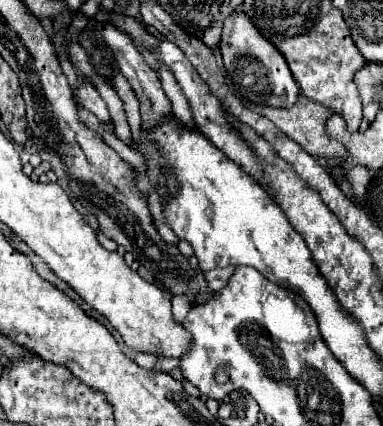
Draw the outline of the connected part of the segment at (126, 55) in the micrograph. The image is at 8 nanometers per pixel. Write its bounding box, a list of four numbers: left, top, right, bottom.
[96,24,172,130]

